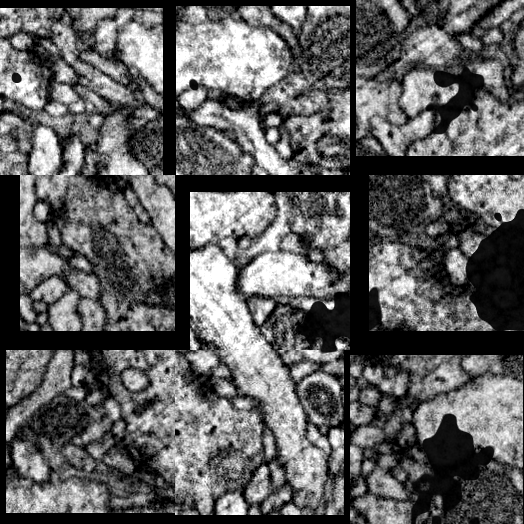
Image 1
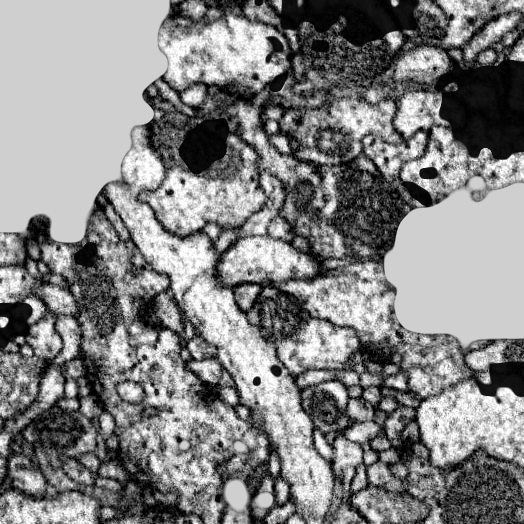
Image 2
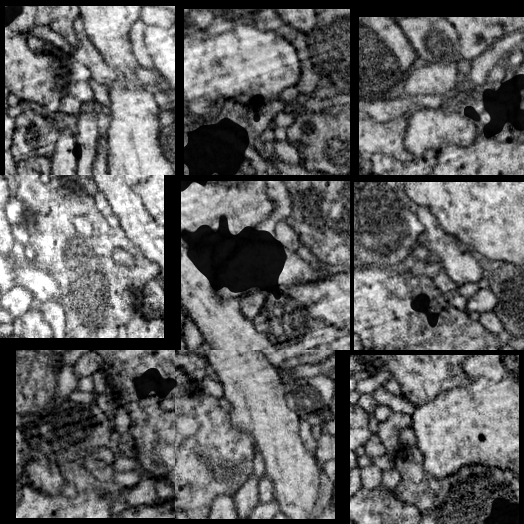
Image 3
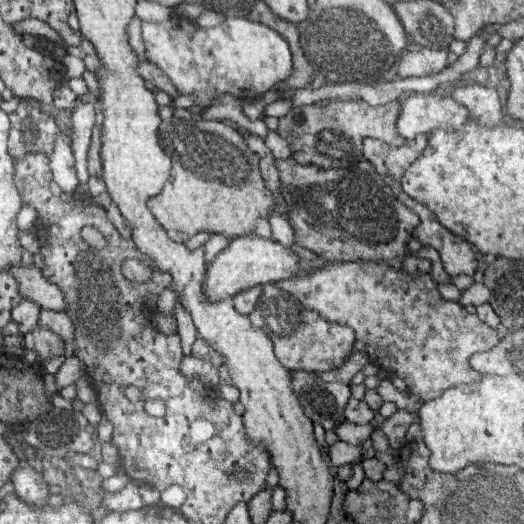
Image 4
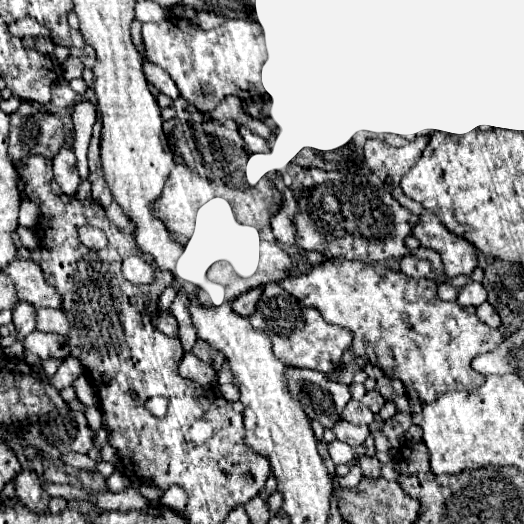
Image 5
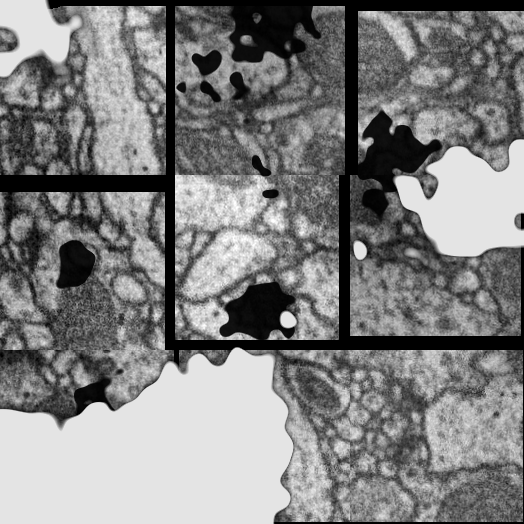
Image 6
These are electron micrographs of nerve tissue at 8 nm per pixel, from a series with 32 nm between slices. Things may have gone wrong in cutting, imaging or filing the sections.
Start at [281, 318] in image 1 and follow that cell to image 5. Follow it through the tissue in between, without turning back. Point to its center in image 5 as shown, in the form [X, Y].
[302, 338]

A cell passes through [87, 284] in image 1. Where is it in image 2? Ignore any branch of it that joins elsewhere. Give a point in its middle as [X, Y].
[60, 300]

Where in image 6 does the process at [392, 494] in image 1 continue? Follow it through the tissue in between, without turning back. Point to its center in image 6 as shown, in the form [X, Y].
[367, 464]

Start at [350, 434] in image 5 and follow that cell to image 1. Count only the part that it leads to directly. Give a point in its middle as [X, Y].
[367, 438]

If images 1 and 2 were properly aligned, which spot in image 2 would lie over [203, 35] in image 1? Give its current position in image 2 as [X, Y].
[203, 29]

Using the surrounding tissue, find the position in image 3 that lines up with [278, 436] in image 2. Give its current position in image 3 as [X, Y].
[263, 430]

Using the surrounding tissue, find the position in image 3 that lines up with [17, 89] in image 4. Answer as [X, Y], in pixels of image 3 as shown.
[22, 95]

